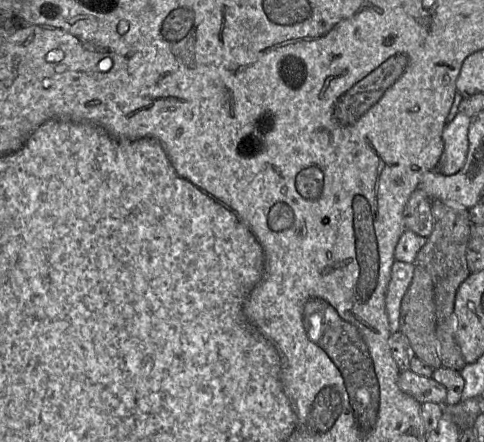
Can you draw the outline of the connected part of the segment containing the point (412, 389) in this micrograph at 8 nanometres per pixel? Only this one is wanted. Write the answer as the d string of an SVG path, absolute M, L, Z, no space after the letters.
M411 370L402 371L397 380L401 391L417 400L420 404L436 403L443 406L447 395L446 388L432 377L423 377Z

